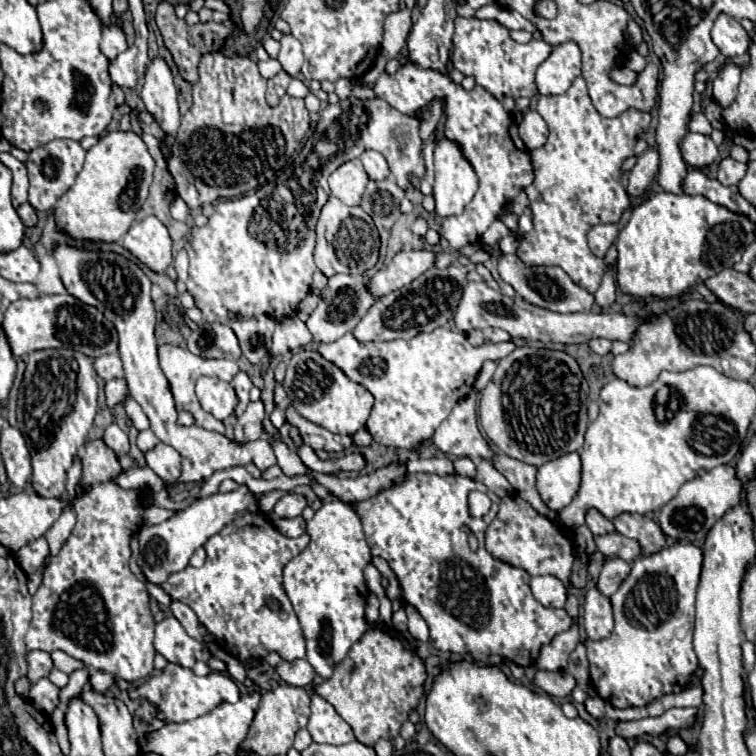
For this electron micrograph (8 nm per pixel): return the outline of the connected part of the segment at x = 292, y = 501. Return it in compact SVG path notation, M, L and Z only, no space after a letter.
M285 494L283 498L277 500L277 504L273 506L271 512L267 512L269 520L281 520L281 518L295 518L301 516L303 508L307 506L307 500L301 494Z

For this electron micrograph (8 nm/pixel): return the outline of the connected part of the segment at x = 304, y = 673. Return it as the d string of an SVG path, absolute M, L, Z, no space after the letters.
M293 660L293 662L281 662L277 666L277 674L291 686L307 686L315 678L315 670L307 660Z

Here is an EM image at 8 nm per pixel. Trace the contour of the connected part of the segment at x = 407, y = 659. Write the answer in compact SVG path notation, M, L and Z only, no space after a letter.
M369 628L367 634L351 646L343 662L335 666L333 676L317 686L315 692L353 728L361 744L373 746L379 738L393 740L399 734L401 724L407 722L409 712L417 708L423 696L425 680L427 670L423 660L403 646L397 632Z

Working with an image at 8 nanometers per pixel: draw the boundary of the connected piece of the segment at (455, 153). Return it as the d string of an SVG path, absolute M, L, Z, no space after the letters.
M443 138L435 148L435 214L441 218L457 216L471 202L477 190L477 174L461 156L455 142Z

